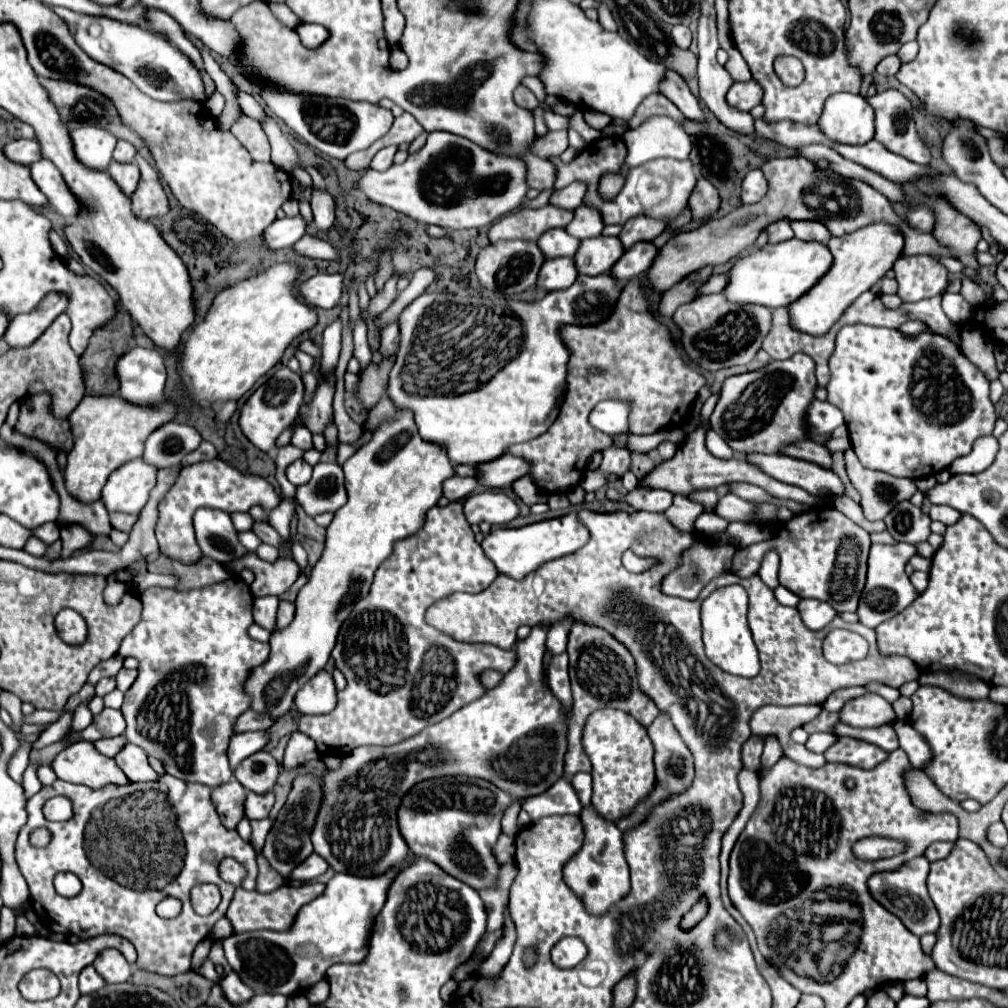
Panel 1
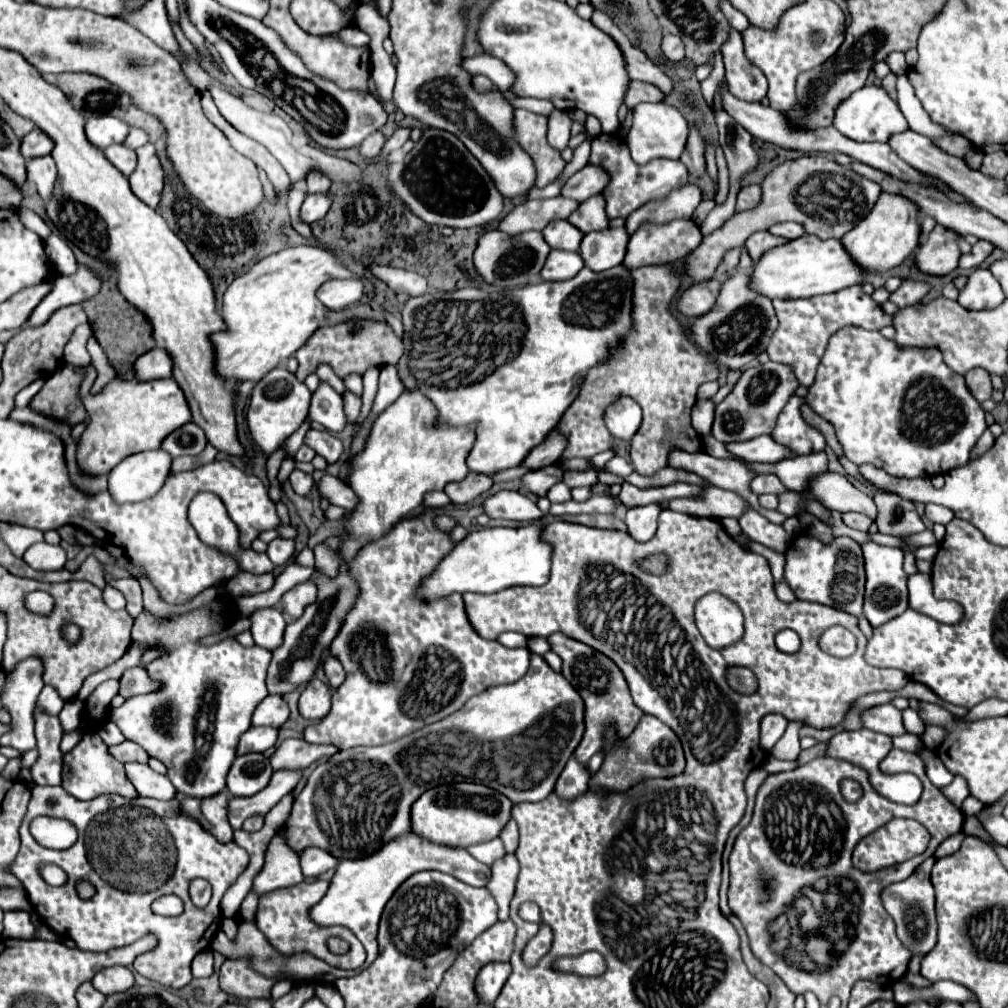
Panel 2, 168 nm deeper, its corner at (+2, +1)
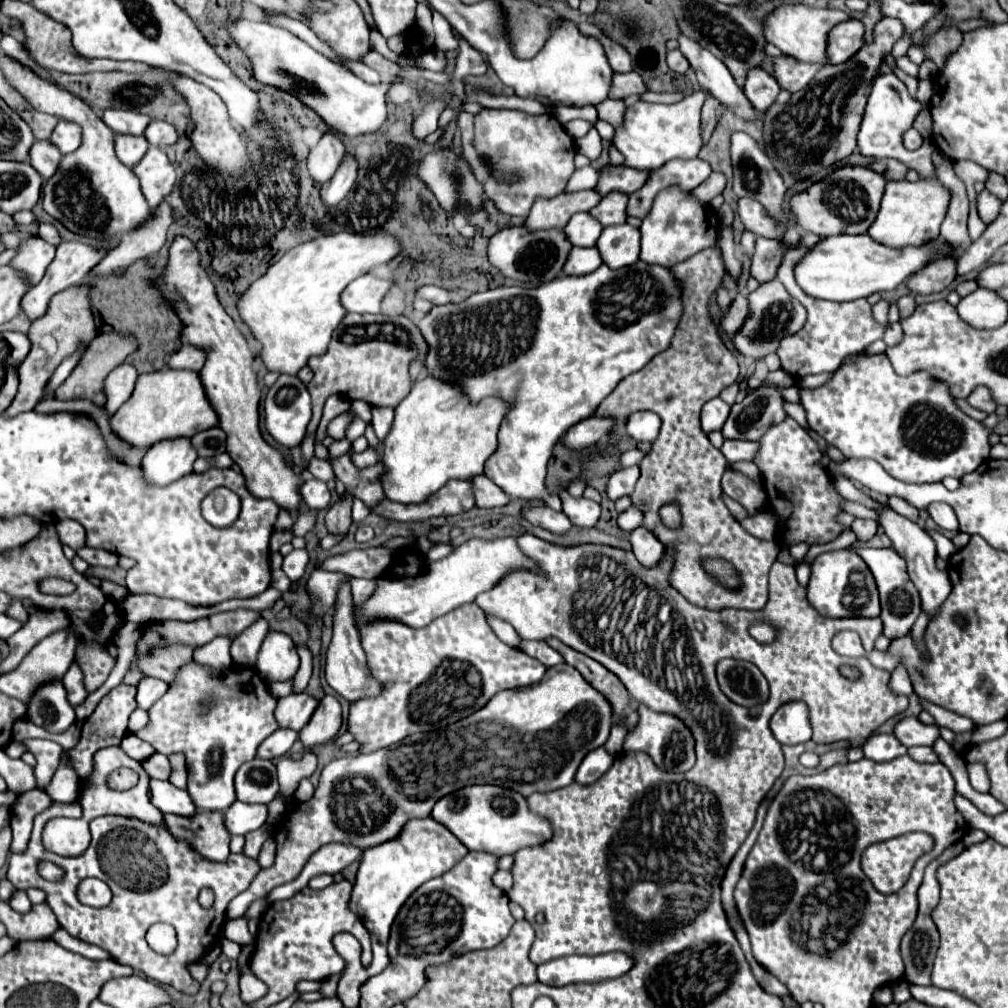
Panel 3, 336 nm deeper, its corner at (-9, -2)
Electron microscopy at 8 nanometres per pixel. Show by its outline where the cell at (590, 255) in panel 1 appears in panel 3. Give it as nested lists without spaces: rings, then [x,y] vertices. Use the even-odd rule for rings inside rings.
[[[628,223],[610,225],[602,231],[596,243],[602,261],[610,269],[620,269],[638,261],[640,255],[640,231]]]

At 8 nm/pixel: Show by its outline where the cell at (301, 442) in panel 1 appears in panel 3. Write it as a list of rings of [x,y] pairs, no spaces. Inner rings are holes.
[[[312,457],[308,471],[310,471],[316,479],[320,479],[320,481],[324,481],[324,483],[334,481],[334,469],[332,469],[332,465],[330,465],[328,461],[320,461],[320,459]]]

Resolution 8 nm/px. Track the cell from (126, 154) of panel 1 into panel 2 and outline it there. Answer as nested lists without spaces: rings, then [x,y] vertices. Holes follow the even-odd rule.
[[[129,130],[129,134],[127,134],[127,138],[125,138],[125,146],[127,148],[131,148],[131,150],[137,150],[139,146],[143,146],[143,144],[147,144],[147,134],[143,132],[143,130]]]

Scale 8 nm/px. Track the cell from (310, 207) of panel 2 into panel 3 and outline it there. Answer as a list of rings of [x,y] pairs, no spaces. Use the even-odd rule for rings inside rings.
[[[346,153],[338,171],[334,173],[334,177],[322,185],[322,191],[320,191],[322,201],[326,205],[338,205],[352,189],[352,185],[356,181],[356,173],[358,173],[358,161],[354,155]]]

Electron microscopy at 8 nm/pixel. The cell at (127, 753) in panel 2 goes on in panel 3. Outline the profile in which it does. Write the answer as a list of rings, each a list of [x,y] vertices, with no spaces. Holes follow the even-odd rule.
[[[154,753],[154,757],[150,757],[150,761],[144,761],[142,765],[144,765],[144,769],[150,773],[152,779],[168,781],[168,777],[170,777],[170,773],[172,773],[172,765],[170,765],[168,757],[162,755],[162,753]]]

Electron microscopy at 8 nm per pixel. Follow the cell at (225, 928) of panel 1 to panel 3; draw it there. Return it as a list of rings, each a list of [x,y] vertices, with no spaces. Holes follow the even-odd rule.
[[[242,947],[242,959],[238,959],[238,965],[242,969],[242,975],[240,975],[240,991],[242,991],[242,1001],[248,1005],[248,1003],[256,1003],[258,999],[262,999],[266,995],[266,985],[262,981],[258,981],[252,973],[250,973],[250,953],[252,949],[250,947]]]

